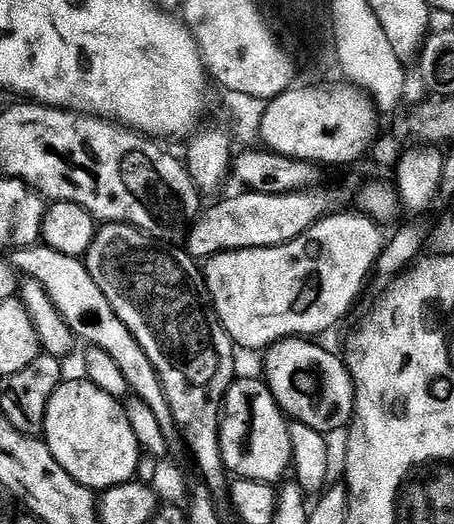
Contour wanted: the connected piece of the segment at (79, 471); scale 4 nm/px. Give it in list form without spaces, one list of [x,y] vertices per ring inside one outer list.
[[[64,380],[51,393],[41,438],[47,443],[53,458],[61,464],[61,467],[65,468],[73,480],[94,492],[102,492],[130,482],[136,477],[138,466],[141,463],[141,451],[137,444],[137,436],[133,436],[133,428],[129,428],[124,403],[109,392],[97,388],[90,380],[82,381]]]

